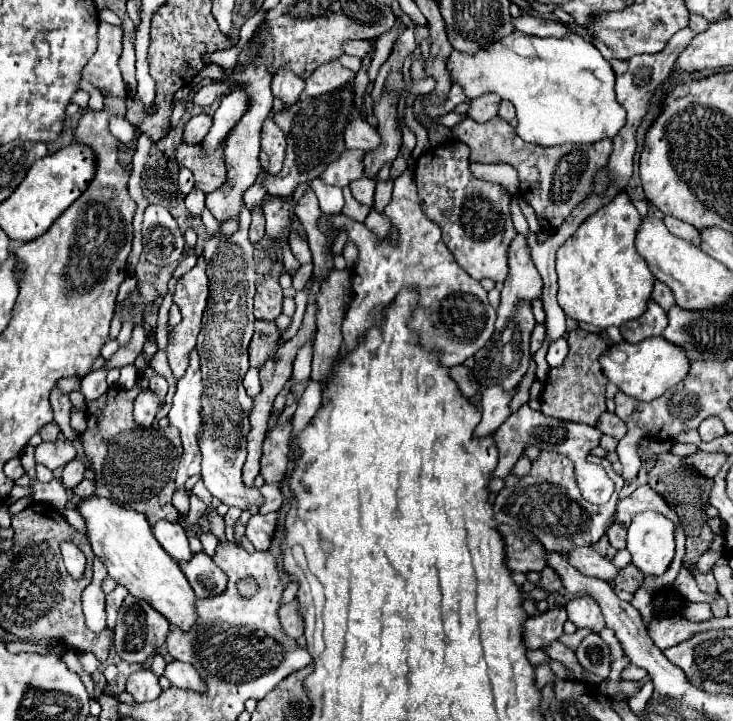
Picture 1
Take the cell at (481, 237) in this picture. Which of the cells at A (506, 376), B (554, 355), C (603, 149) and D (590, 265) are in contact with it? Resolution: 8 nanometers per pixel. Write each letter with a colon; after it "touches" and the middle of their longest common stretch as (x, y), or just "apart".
A: touches (507, 258)
B: apart
C: touches (466, 145)
D: apart

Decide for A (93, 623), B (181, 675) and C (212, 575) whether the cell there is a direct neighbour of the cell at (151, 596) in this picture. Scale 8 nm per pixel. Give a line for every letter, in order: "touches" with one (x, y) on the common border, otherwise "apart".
A: touches (103, 564)
B: apart
C: touches (186, 576)

